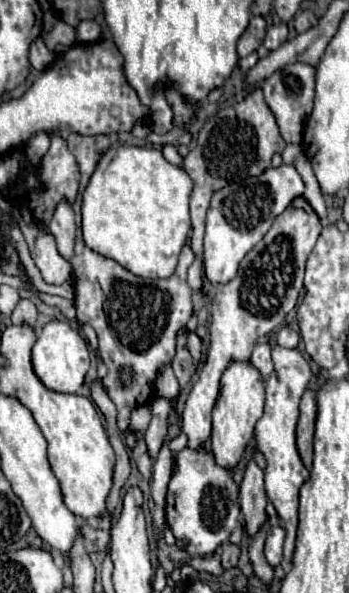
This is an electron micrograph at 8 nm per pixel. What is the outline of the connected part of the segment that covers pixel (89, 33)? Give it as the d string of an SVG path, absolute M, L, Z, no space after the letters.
M81 21L77 27L75 27L75 33L77 33L77 41L79 43L93 43L99 39L101 35L101 29L95 21Z

